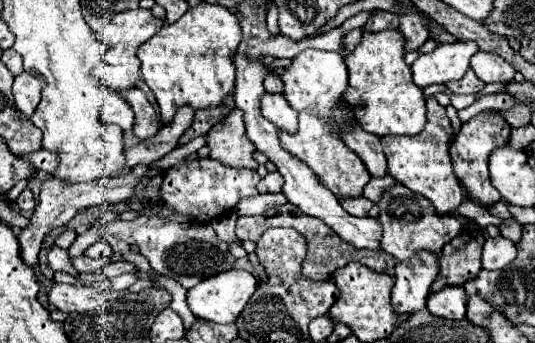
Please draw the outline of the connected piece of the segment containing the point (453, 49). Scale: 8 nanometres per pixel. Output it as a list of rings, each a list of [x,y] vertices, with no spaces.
[[[452,42],[438,44],[430,54],[422,54],[414,60],[412,76],[414,84],[426,88],[430,84],[444,84],[448,80],[460,80],[470,68],[470,58],[478,52],[476,42]]]

